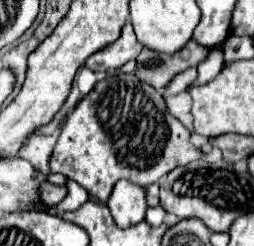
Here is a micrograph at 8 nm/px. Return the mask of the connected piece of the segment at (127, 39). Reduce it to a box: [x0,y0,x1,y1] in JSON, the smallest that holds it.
[86,22,142,72]

